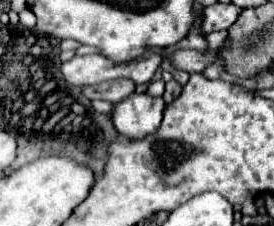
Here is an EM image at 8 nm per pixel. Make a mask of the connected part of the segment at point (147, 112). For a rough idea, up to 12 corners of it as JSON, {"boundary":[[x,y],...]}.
{"boundary":[[132,92],[112,110],[122,136],[140,138],[162,120],[162,96]]}

